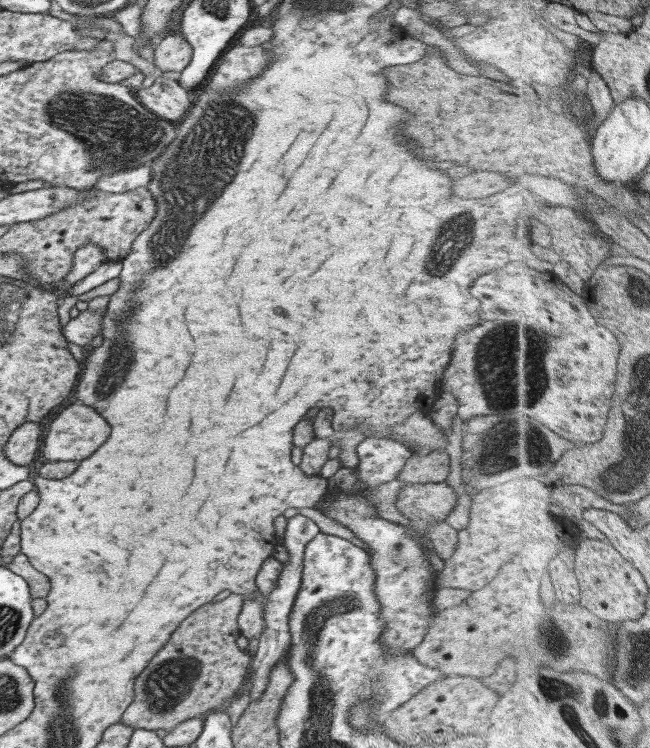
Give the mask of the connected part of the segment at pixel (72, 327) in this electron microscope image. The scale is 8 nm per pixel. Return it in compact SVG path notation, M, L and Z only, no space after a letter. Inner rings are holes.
M107 307L102 310L82 310L64 326L63 335L68 342L87 349L96 335L102 334L102 317Z

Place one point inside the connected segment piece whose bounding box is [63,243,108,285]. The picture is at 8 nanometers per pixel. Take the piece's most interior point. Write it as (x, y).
(89, 257)

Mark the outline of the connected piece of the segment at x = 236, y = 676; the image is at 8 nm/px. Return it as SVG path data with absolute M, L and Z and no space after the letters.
M231 593L220 602L200 606L180 624L168 644L138 676L136 696L123 712L124 725L170 731L188 719L205 718L210 711L226 708L232 702L248 676L248 665L253 658L236 645L236 639L241 636L237 620L243 604L244 596Z

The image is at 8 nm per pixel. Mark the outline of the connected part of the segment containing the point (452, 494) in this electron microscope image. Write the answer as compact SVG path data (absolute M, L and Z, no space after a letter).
M446 482L407 484L401 489L396 500L396 509L415 526L405 527L407 536L415 538L423 552L427 549L418 535L427 535L428 527L432 523L445 521L457 506L457 491Z

